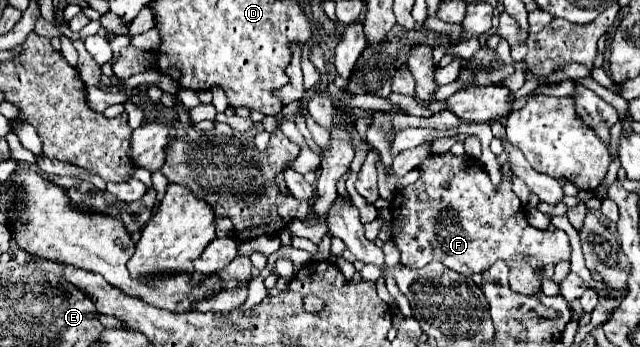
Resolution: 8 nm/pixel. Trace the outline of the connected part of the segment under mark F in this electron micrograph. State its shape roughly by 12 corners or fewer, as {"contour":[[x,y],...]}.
{"contour":[[428,156],[392,202],[408,268],[474,276],[496,260],[532,296],[570,260],[528,224],[510,182],[470,156]]}

